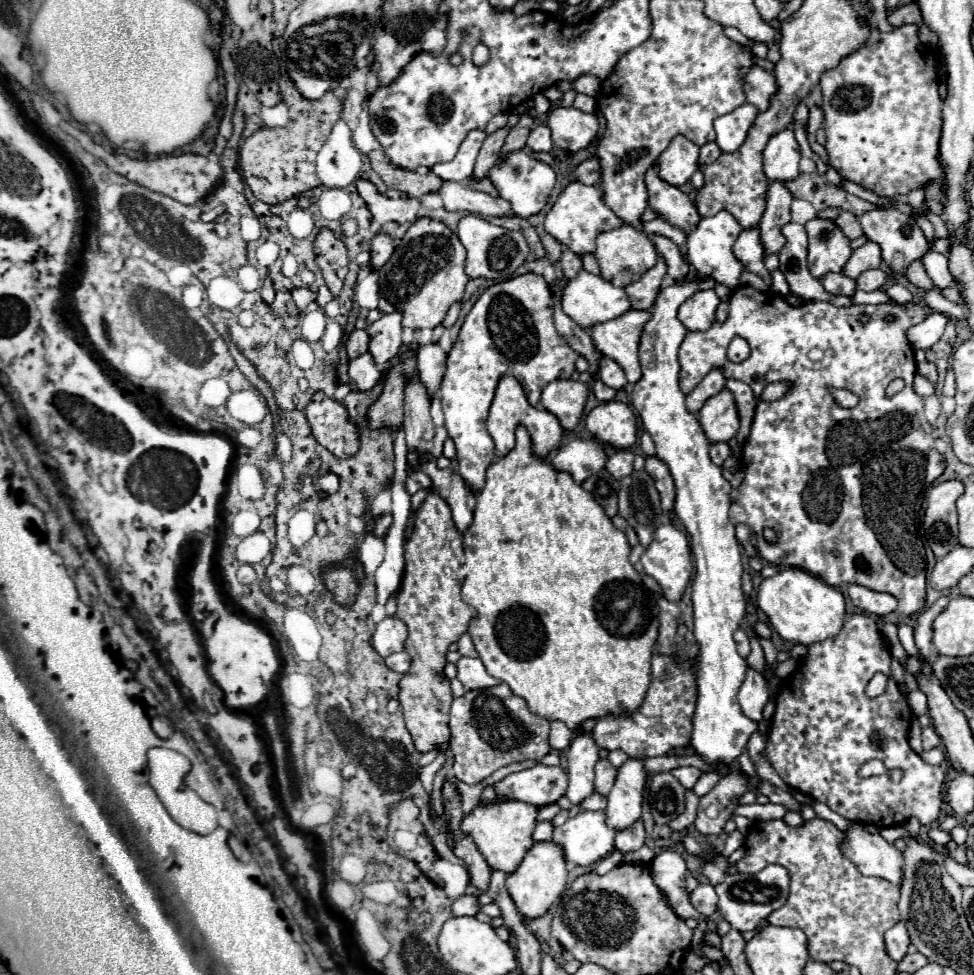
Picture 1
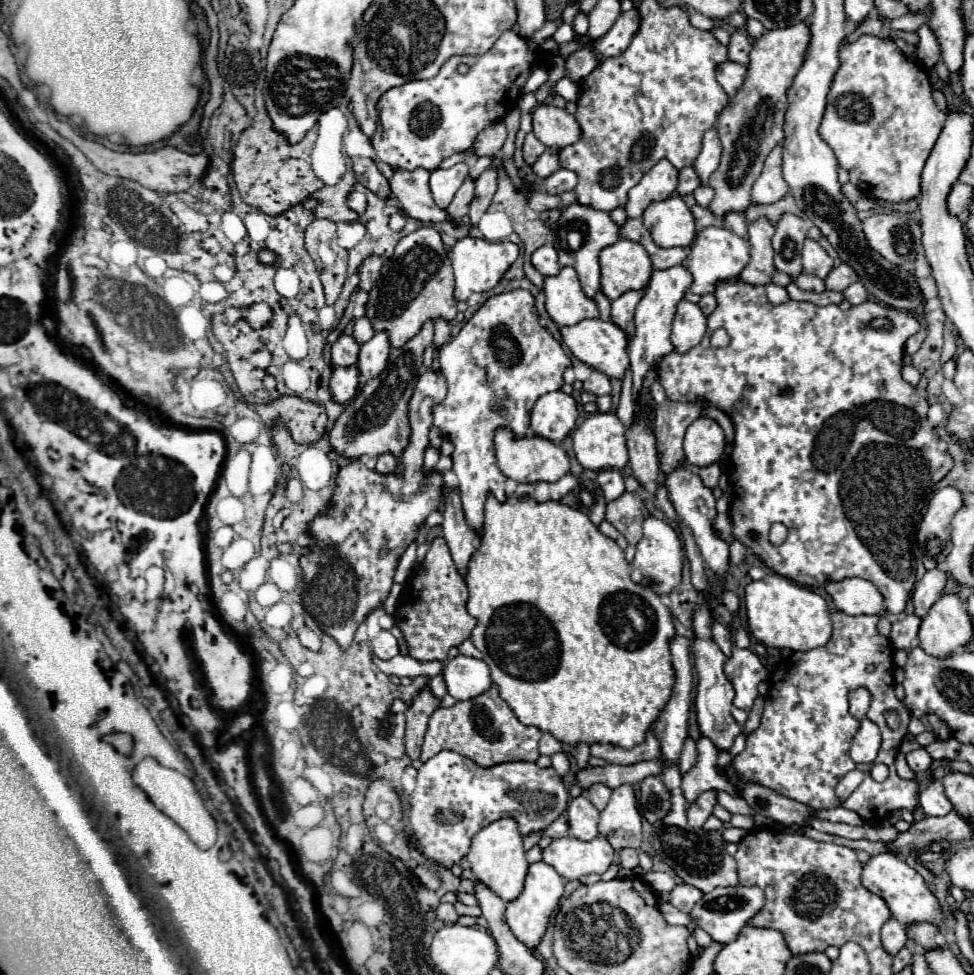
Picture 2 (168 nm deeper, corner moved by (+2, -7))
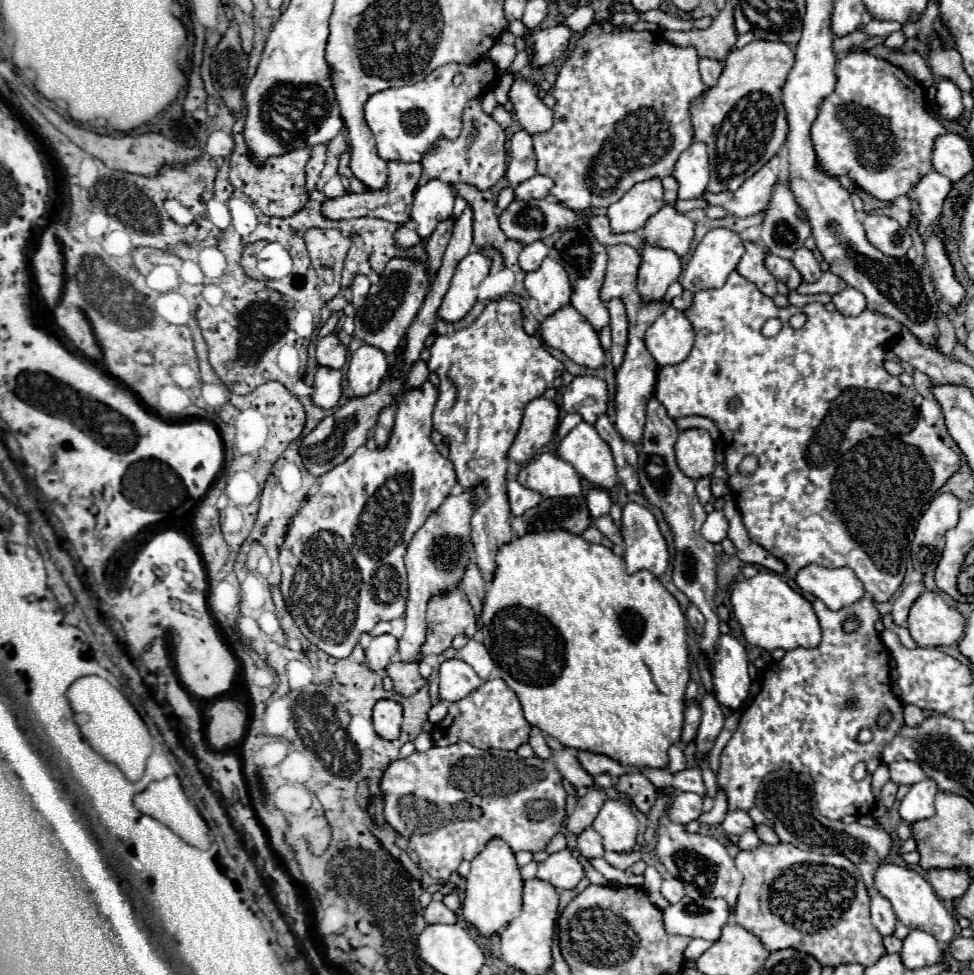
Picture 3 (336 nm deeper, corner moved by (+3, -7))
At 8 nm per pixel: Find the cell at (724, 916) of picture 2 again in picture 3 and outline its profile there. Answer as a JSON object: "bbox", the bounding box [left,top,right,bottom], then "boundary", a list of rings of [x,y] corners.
{"bbox":[663,897,731,941],"boundary":[[[685,897],[681,903],[669,905],[663,911],[665,929],[671,935],[701,937],[709,941],[717,941],[721,937],[721,929],[725,923],[729,923],[729,917],[731,907],[723,897],[699,901]]]}

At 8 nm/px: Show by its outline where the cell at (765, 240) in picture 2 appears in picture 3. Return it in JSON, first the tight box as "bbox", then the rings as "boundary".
{"bbox":[737,241,777,297],"boundary":[[[745,241],[745,249],[747,251],[741,257],[741,263],[737,265],[737,273],[743,275],[745,279],[749,279],[751,283],[755,283],[765,295],[773,297],[777,293],[777,289],[775,289],[777,279],[765,267],[767,249],[759,243],[753,243],[753,241]]]}

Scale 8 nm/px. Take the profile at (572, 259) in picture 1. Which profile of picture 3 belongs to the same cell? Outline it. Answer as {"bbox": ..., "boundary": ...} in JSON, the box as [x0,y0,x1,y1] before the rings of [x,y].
{"bbox":[519,241,549,271],"boundary":[[[535,241],[531,245],[525,245],[525,249],[519,255],[519,265],[523,271],[537,271],[543,263],[543,259],[549,255],[549,247],[543,241]]]}

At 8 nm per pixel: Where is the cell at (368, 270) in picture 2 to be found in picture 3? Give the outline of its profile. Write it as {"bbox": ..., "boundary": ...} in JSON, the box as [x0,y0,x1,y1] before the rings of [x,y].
{"bbox":[351,275,371,307],"boundary":[[[357,275],[357,277],[353,279],[351,291],[353,291],[353,305],[355,305],[355,307],[359,307],[359,305],[365,301],[367,291],[369,291],[369,285],[371,285],[371,281],[369,281],[367,275]]]}

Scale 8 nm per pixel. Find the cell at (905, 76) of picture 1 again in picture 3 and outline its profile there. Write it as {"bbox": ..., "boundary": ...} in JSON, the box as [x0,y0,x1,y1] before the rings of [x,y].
{"bbox":[811,49,947,201],"boundary":[[[865,49],[839,55],[837,87],[821,103],[811,127],[813,147],[829,175],[849,175],[875,199],[893,201],[909,195],[921,177],[933,171],[935,139],[947,131],[925,109],[923,93],[909,83],[913,79],[899,67]]]}

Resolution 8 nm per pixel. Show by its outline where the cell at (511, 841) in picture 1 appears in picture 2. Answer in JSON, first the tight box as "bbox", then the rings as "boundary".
{"bbox":[466,819,528,903],"boundary":[[[498,819],[496,823],[490,823],[482,831],[478,831],[472,839],[472,847],[466,859],[470,863],[474,879],[490,887],[502,901],[506,903],[514,901],[522,893],[522,883],[526,879],[528,861],[526,861],[522,837],[518,833],[518,825],[514,819]]]}

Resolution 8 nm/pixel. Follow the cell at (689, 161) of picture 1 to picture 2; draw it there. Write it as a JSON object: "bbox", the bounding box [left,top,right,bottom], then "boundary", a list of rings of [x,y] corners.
{"bbox":[626,159,678,217],"boundary":[[[662,159],[658,161],[642,179],[638,185],[630,189],[628,203],[626,203],[626,215],[628,217],[642,217],[644,209],[650,203],[664,201],[676,191],[678,183],[678,171],[672,167],[670,161]]]}

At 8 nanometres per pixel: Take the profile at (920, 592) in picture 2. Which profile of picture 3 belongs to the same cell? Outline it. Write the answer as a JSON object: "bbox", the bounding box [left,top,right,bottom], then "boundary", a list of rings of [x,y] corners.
{"bbox":[893,581,925,627],"boundary":[[[917,581],[917,583],[909,583],[903,593],[895,599],[895,605],[893,605],[893,621],[901,627],[907,625],[907,617],[909,617],[909,611],[911,611],[911,605],[919,599],[919,595],[925,591],[925,583],[923,581]]]}

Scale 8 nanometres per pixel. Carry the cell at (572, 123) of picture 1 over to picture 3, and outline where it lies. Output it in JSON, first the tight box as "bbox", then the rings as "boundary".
{"bbox":[509,79,553,135],"boundary":[[[515,79],[513,87],[509,91],[509,99],[513,101],[517,119],[521,127],[529,135],[547,133],[553,127],[553,109],[549,109],[539,97],[533,85]]]}

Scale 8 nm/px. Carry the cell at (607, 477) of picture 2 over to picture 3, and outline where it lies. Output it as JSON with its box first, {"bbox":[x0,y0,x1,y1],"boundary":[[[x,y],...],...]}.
{"bbox":[587,487,613,519],"boundary":[[[593,487],[589,493],[587,493],[587,499],[589,499],[589,513],[593,515],[593,519],[609,513],[613,501],[611,501],[611,495],[609,491],[601,489],[601,487]]]}

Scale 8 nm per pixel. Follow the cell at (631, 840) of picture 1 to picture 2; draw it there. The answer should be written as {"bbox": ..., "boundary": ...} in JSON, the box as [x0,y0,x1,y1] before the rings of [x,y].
{"bbox":[620,849,638,869],"boundary":[[[622,849],[620,851],[620,867],[624,867],[624,869],[638,867],[638,851],[636,849]]]}

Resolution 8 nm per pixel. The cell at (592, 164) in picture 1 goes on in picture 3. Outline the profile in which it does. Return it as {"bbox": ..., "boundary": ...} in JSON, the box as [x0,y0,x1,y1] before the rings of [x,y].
{"bbox":[515,175,555,201],"boundary":[[[535,175],[533,179],[527,179],[525,183],[517,185],[515,195],[517,195],[517,199],[523,199],[523,201],[545,199],[545,197],[549,197],[553,185],[555,185],[553,179],[549,179],[545,175]]]}

